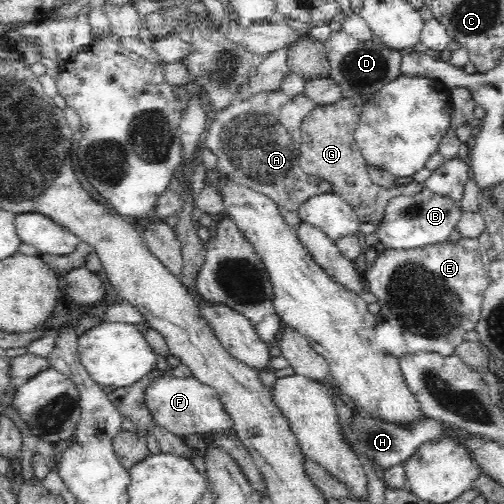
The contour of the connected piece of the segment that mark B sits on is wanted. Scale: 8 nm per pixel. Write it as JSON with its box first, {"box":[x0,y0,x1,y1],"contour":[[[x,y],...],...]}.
{"box":[375,187,462,250],"contour":[[[427,187],[414,196],[396,196],[388,202],[383,220],[375,231],[380,244],[388,250],[412,250],[449,240],[462,216],[461,203],[431,192]]]}

